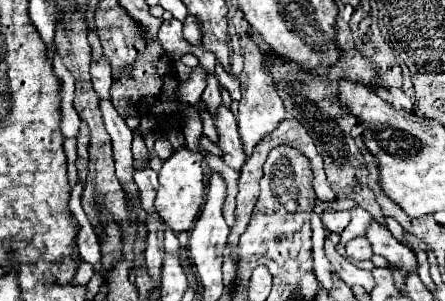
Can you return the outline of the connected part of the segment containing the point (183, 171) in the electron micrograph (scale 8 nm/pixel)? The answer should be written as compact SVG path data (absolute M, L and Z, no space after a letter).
M181 148L179 152L173 152L169 160L165 160L161 172L159 172L159 190L155 198L155 210L161 214L167 226L179 232L187 232L193 228L195 218L199 216L199 210L205 202L205 182L203 182L203 168L201 168L203 156L199 152L189 152L187 148Z

